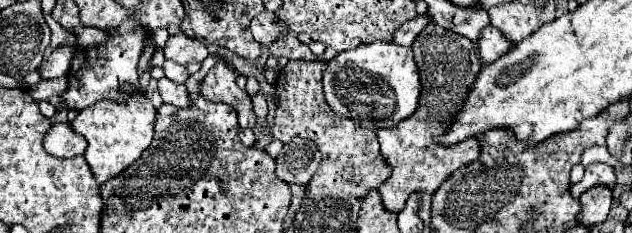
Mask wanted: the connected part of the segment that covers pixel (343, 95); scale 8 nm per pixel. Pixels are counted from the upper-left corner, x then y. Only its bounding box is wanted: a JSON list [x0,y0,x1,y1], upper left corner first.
[322,41,420,131]

